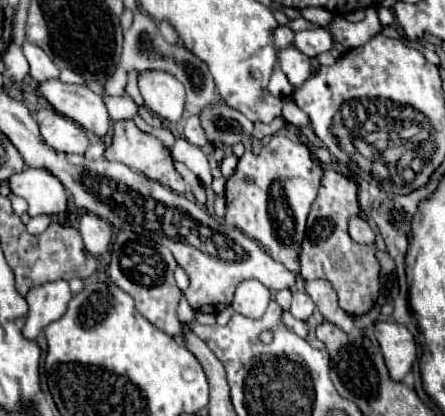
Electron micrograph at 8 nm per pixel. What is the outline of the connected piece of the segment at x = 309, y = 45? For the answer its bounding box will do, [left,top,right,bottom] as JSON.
[293,28,333,56]

